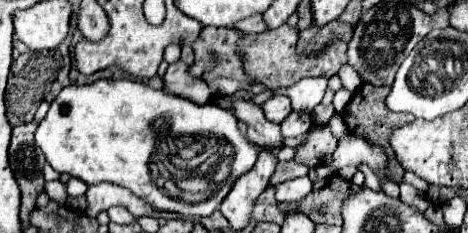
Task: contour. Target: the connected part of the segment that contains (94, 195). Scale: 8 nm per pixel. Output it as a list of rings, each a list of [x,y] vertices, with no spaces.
[[[114,183],[90,185],[86,191],[86,199],[88,199],[88,209],[86,209],[88,217],[96,217],[100,211],[110,209],[112,205],[126,207],[134,217],[158,215],[154,209],[148,207],[146,201],[140,201],[136,195],[132,195],[130,191],[126,191]]]

